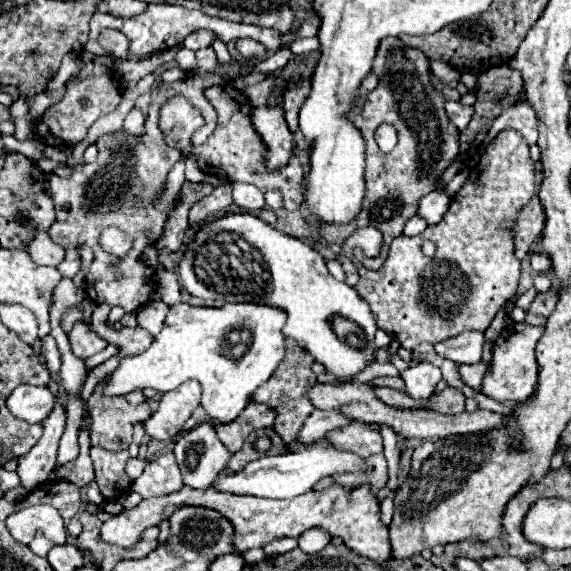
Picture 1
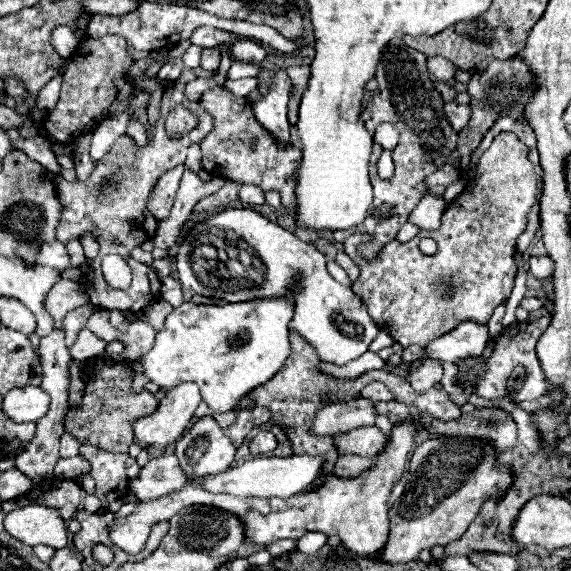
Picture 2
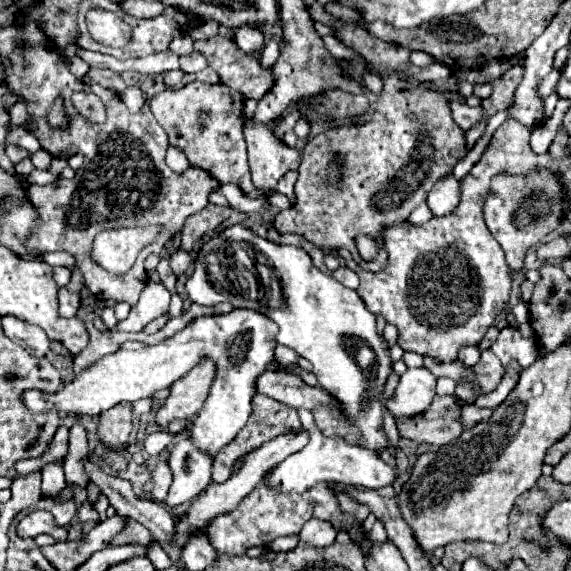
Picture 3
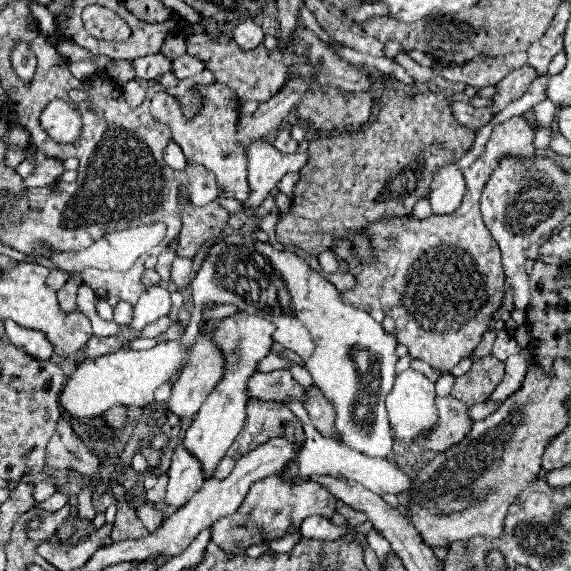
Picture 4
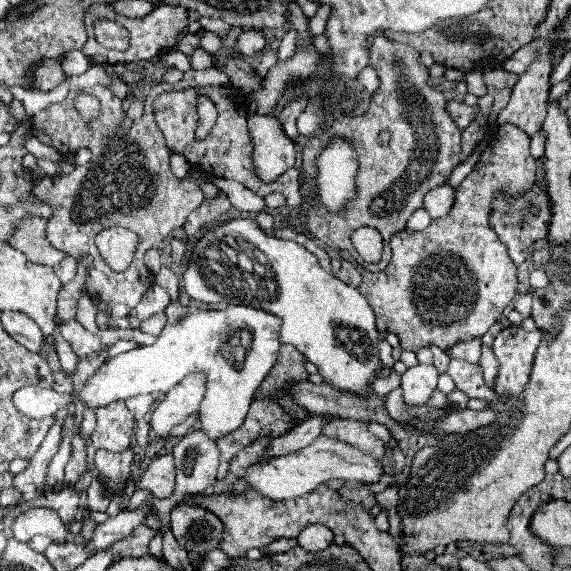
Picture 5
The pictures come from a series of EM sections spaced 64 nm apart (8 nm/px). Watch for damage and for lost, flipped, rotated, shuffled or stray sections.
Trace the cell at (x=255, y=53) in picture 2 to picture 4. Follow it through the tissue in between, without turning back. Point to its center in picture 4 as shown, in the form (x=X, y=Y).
(x=247, y=34)

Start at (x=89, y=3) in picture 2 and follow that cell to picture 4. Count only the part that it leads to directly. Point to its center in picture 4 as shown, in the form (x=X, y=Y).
(x=147, y=8)

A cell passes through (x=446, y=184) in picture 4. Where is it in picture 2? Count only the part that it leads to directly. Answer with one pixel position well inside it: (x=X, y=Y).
(x=428, y=215)

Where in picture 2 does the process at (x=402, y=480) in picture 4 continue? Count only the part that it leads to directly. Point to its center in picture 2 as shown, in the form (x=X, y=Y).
(x=265, y=476)

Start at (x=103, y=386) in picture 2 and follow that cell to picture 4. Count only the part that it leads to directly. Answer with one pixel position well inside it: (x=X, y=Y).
(x=117, y=418)

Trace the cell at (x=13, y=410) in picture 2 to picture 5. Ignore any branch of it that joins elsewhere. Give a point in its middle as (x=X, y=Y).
(x=235, y=348)

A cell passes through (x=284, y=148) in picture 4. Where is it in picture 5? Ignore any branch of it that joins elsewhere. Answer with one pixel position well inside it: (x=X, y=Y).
(x=288, y=118)

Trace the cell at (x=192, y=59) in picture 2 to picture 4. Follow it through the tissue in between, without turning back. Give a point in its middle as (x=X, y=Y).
(x=148, y=68)

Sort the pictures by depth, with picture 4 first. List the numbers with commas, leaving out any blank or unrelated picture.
4, 3, 5, 1, 2

